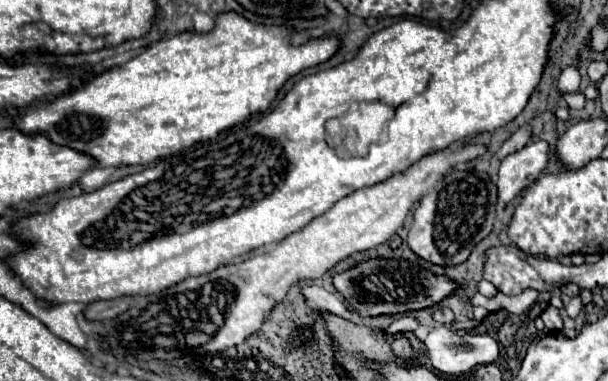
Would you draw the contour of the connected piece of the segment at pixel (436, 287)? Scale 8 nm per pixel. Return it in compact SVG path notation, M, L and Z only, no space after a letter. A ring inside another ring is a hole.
M373 258L355 264L345 272L333 274L333 288L345 300L347 308L361 318L407 314L431 308L454 293L458 284L447 276L421 270L419 264L403 258Z

